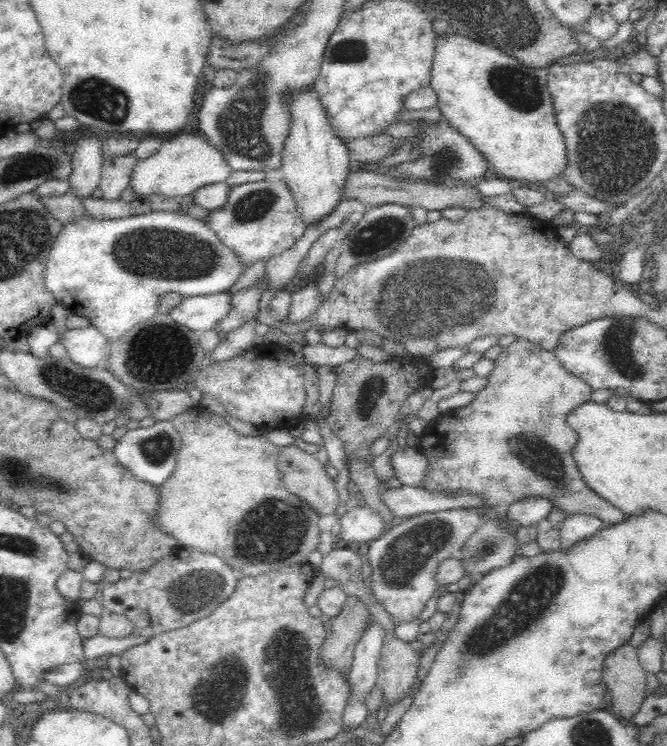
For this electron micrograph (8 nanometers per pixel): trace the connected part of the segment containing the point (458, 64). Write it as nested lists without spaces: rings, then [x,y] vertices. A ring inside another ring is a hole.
[[[448,34],[436,38],[428,85],[437,94],[435,106],[441,110],[444,120],[484,155],[493,175],[541,188],[548,180],[562,177],[567,163],[566,145],[547,89],[548,71],[547,67],[526,66],[517,58],[485,43],[474,42],[460,34]]]

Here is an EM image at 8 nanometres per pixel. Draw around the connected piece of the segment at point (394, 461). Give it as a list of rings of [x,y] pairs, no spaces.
[[[414,447],[398,450],[391,456],[390,464],[396,478],[403,485],[414,487],[419,487],[425,481],[429,467],[427,458]]]

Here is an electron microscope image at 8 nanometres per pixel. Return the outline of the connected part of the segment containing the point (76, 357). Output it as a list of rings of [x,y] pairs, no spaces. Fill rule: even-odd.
[[[93,325],[67,329],[59,338],[72,362],[84,368],[102,365],[110,353],[110,341]]]

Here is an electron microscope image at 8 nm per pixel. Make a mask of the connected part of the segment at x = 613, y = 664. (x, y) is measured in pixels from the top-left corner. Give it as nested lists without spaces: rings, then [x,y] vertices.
[[[629,643],[616,648],[604,659],[602,672],[611,694],[611,712],[624,721],[632,720],[649,694],[646,689],[648,673],[639,663],[637,648]]]

